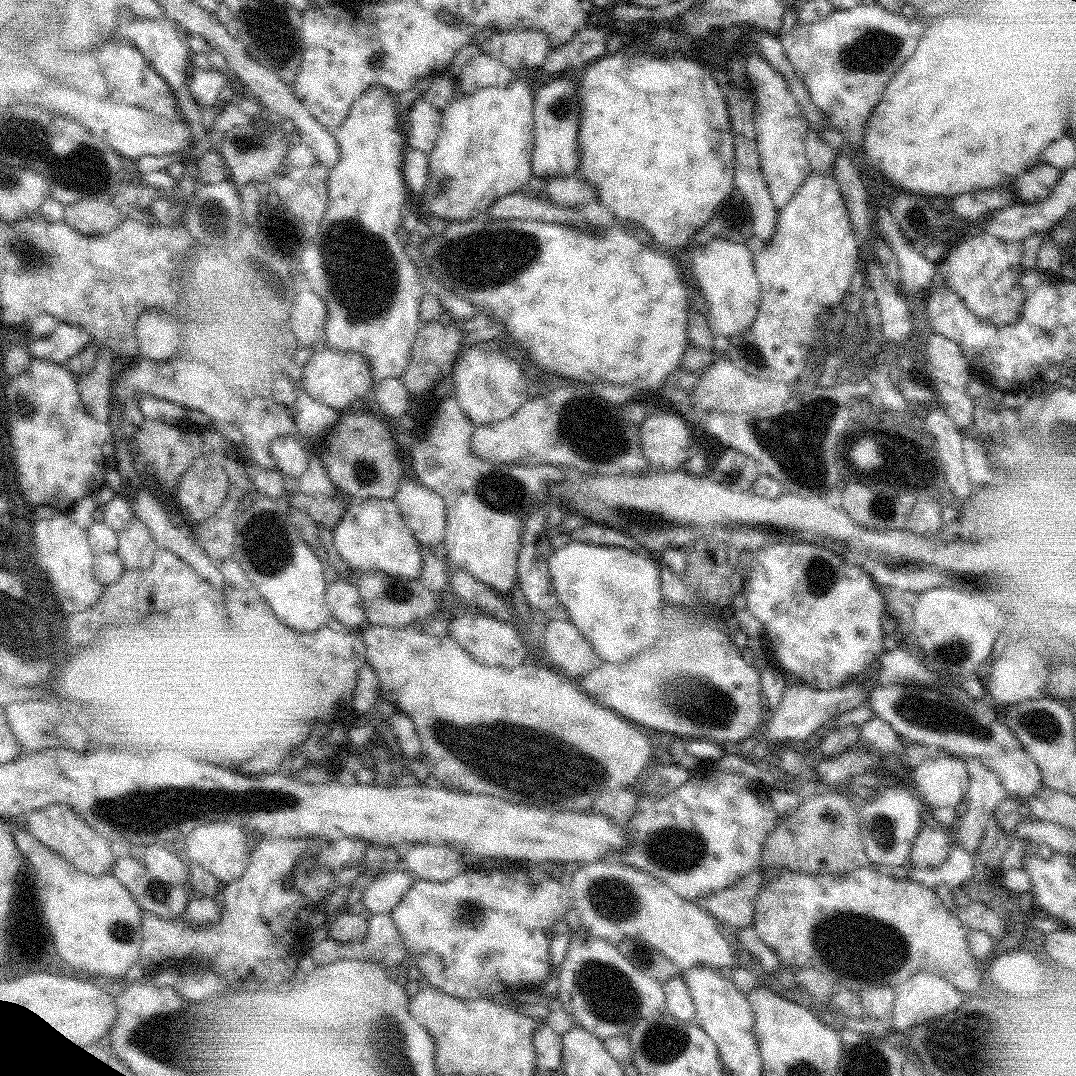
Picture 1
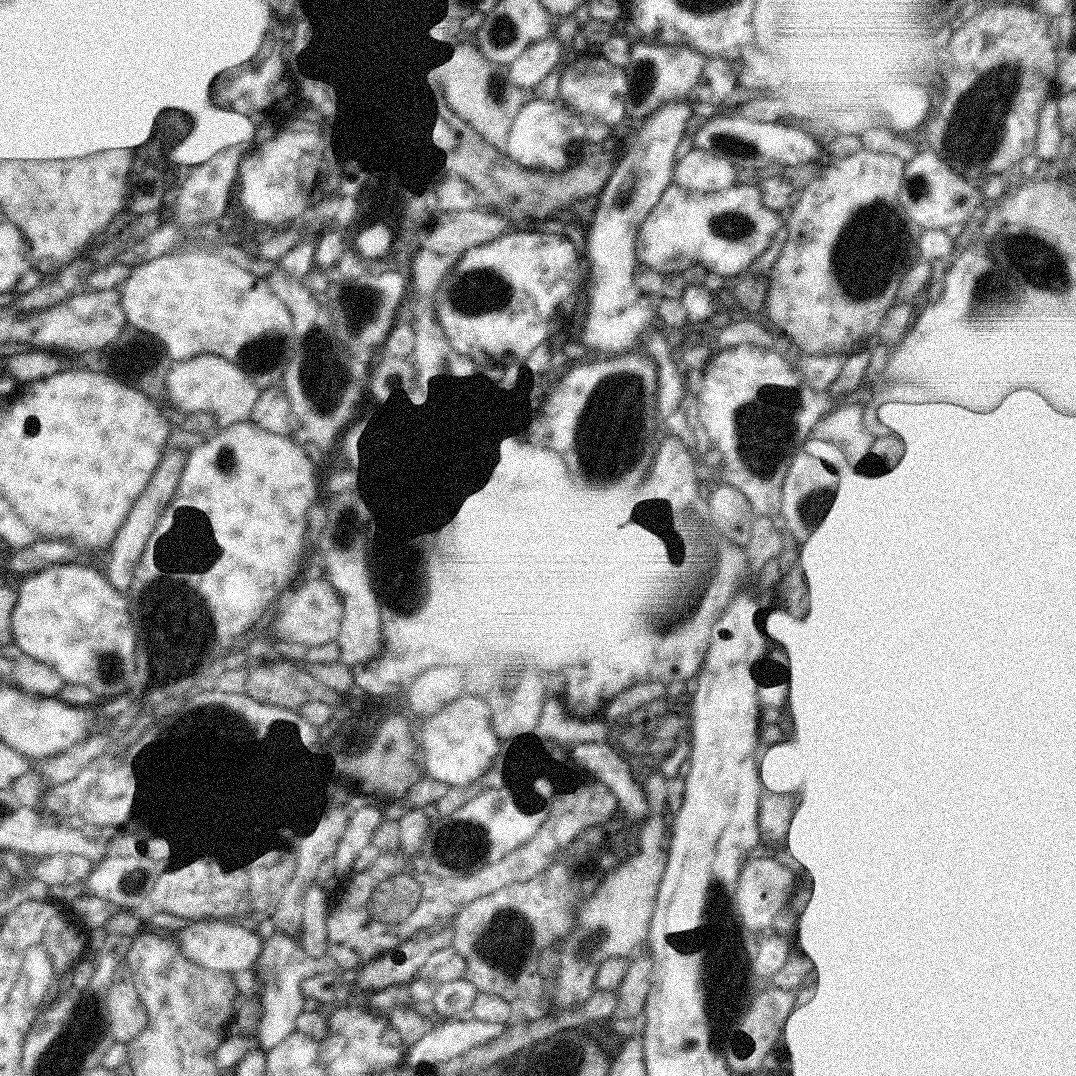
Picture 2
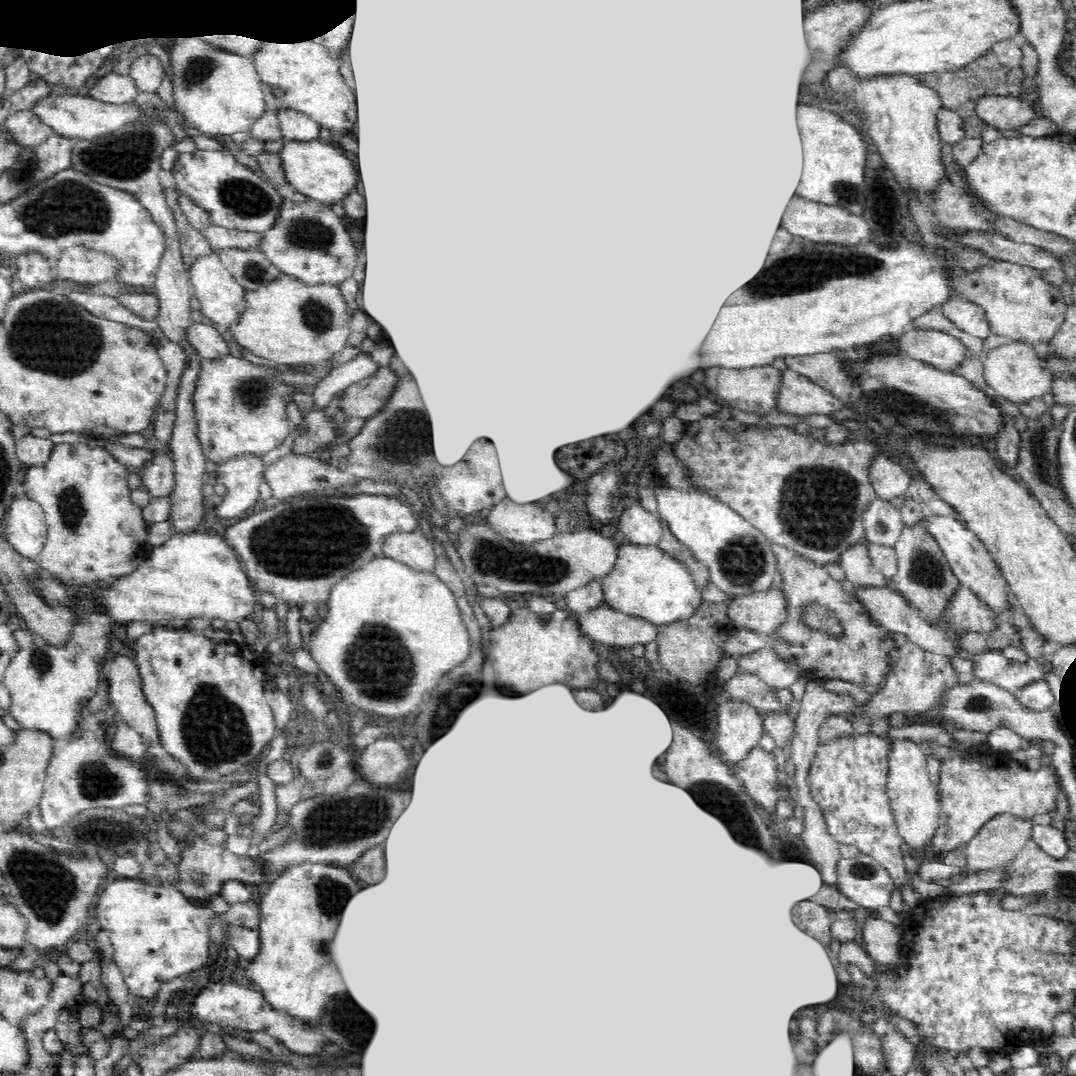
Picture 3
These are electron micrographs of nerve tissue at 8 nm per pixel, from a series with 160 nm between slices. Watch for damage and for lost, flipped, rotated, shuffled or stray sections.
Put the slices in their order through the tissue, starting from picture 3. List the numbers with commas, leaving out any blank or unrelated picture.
3, 2, 1

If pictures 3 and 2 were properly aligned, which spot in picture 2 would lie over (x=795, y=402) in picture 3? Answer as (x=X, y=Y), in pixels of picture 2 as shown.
(x=603, y=943)

